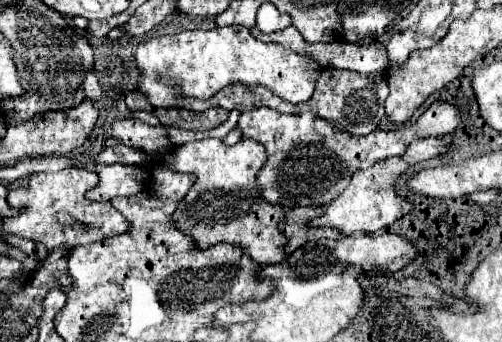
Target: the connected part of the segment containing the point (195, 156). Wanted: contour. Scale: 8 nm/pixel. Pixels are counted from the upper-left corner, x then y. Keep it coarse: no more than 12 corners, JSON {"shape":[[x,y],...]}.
{"shape":[[217,138],[155,168],[195,174],[173,224],[197,248],[227,242],[283,262],[281,206],[255,184],[265,148]]}

